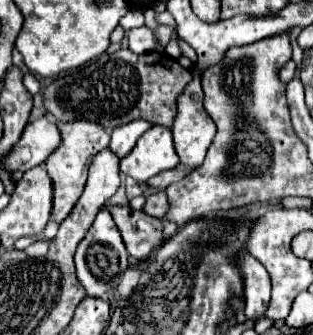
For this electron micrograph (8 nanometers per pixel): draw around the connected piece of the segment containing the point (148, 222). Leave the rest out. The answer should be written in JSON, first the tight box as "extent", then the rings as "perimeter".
{"extent":[109,206,165,262],"perimeter":[[[113,206],[109,212],[115,218],[115,224],[123,236],[123,242],[127,246],[127,252],[139,260],[145,262],[155,248],[159,248],[165,242],[165,234],[161,228],[161,220],[147,216],[141,212],[129,212],[129,208]]]}

